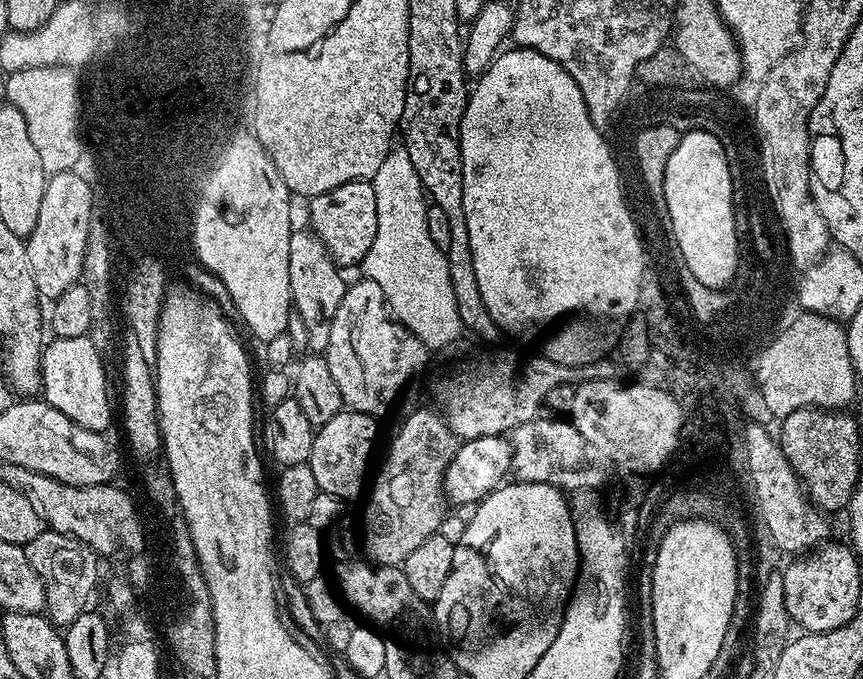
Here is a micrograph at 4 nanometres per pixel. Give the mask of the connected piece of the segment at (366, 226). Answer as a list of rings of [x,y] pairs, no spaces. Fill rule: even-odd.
[[[371,180],[346,182],[326,194],[311,197],[311,231],[324,243],[328,253],[337,265],[359,265],[370,250],[378,230],[378,208],[374,202],[374,186]]]

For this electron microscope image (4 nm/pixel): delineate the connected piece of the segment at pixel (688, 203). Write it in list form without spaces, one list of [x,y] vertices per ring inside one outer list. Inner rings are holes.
[[[685,132],[681,135],[674,154],[670,154],[670,162],[666,162],[666,178],[664,179],[664,203],[663,207],[670,214],[670,222],[673,223],[673,238],[676,241],[678,255],[680,254],[683,267],[688,268],[693,275],[695,283],[702,288],[711,288],[713,290],[724,290],[728,283],[735,281],[740,267],[740,238],[738,227],[736,225],[735,208],[732,205],[732,186],[730,176],[730,166],[727,162],[727,156],[724,153],[722,143],[714,134],[706,132]]]

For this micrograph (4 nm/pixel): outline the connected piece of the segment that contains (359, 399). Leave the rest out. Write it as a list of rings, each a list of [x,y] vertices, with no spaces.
[[[359,278],[347,285],[344,290],[344,297],[340,302],[336,304],[336,307],[332,309],[330,313],[330,319],[327,321],[326,329],[328,328],[328,345],[322,348],[322,355],[326,358],[326,362],[330,366],[330,374],[334,378],[334,383],[338,386],[338,394],[344,399],[345,405],[353,412],[361,412],[367,416],[374,416],[377,418],[383,418],[396,403],[404,396],[404,391],[412,384],[412,379],[416,376],[416,371],[424,364],[424,355],[426,355],[426,349],[421,340],[417,338],[411,330],[403,328],[400,325],[400,321],[393,318],[388,311],[388,303],[384,301],[384,295],[382,294],[382,286],[378,286],[378,282],[367,278]]]

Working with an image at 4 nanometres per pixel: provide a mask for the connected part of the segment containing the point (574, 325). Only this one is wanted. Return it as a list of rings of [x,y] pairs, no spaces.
[[[519,46],[509,47],[507,50],[501,51],[493,60],[491,66],[478,77],[471,85],[468,93],[468,105],[464,111],[464,117],[460,123],[460,153],[462,154],[462,207],[464,207],[464,217],[466,218],[466,234],[470,242],[470,258],[474,262],[474,278],[478,278],[478,290],[482,293],[482,302],[486,302],[486,310],[490,310],[490,318],[494,318],[494,322],[500,327],[501,333],[509,332],[512,336],[524,340],[527,336],[535,334],[539,328],[552,328],[544,336],[544,348],[542,355],[550,358],[559,364],[584,364],[592,363],[595,360],[601,360],[609,355],[610,350],[614,348],[618,337],[621,335],[622,329],[628,323],[630,317],[637,315],[638,309],[641,307],[640,291],[642,290],[642,280],[646,273],[644,267],[644,245],[645,241],[641,239],[641,233],[634,224],[634,217],[631,216],[631,209],[628,208],[625,200],[625,191],[622,188],[622,168],[613,155],[610,154],[612,145],[604,140],[602,134],[594,126],[594,122],[590,118],[590,114],[586,110],[586,102],[582,98],[582,90],[578,90],[578,86],[574,82],[574,78],[570,78],[570,74],[566,74],[566,70],[562,70],[562,66],[558,62],[554,62],[550,58],[546,58],[542,54],[538,54],[529,48],[521,48]]]

